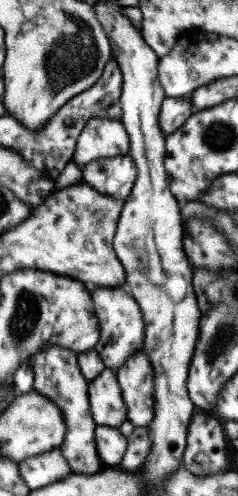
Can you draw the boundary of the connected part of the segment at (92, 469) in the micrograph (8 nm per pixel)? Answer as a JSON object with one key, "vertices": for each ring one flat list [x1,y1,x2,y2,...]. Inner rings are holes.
{"vertices":[[45,344,32,357,34,375,34,391,43,394,55,402,65,416,66,433,59,447,61,454,71,466,72,473,93,475,99,473,106,466,102,463,96,447,94,431,97,424,91,417,88,398,89,382,81,373,78,365,78,355,73,351,60,347,59,344]]}

